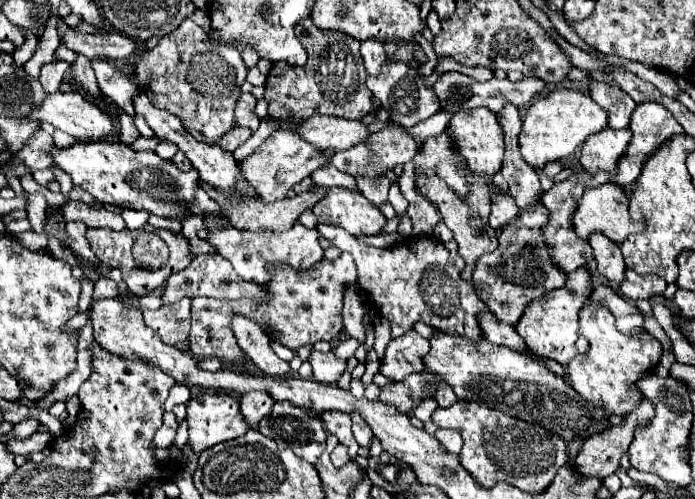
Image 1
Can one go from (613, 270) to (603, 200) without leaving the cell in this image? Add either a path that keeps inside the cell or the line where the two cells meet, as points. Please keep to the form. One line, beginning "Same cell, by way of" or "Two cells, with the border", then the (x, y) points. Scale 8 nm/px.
Two cells, with the border (588, 239), (591, 233), (603, 232), (604, 234), (606, 234), (606, 236), (610, 237), (610, 240), (613, 240), (614, 242), (617, 242), (620, 245)

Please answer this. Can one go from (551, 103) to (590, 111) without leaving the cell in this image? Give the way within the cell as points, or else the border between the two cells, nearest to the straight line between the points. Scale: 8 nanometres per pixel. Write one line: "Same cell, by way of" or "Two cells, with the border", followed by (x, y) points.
Same cell, by way of (572, 116)

